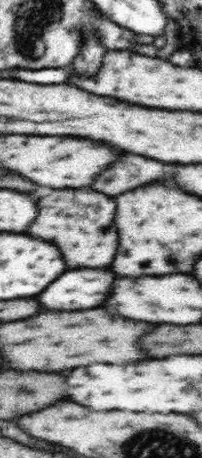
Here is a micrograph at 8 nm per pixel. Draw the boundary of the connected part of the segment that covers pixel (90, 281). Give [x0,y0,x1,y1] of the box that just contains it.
[40,269,118,311]

